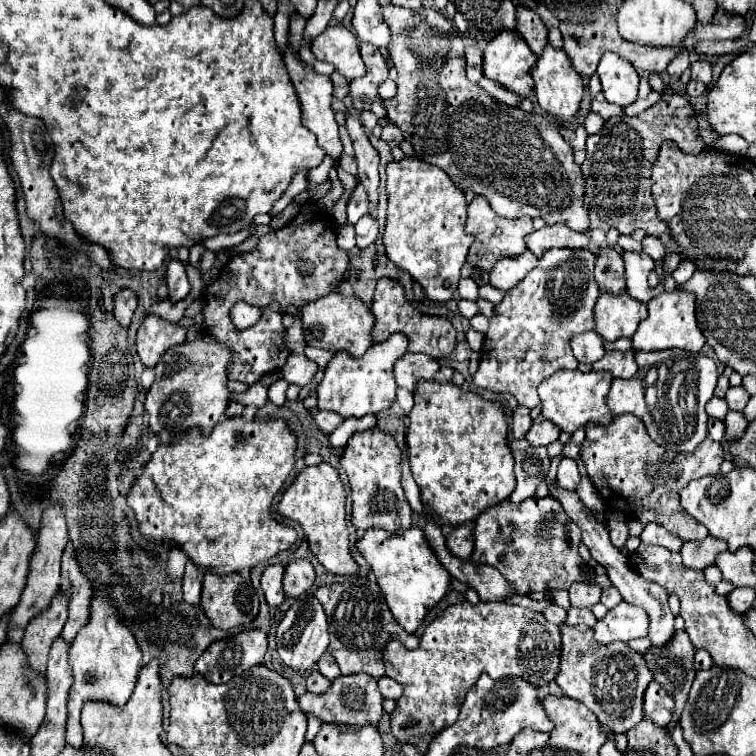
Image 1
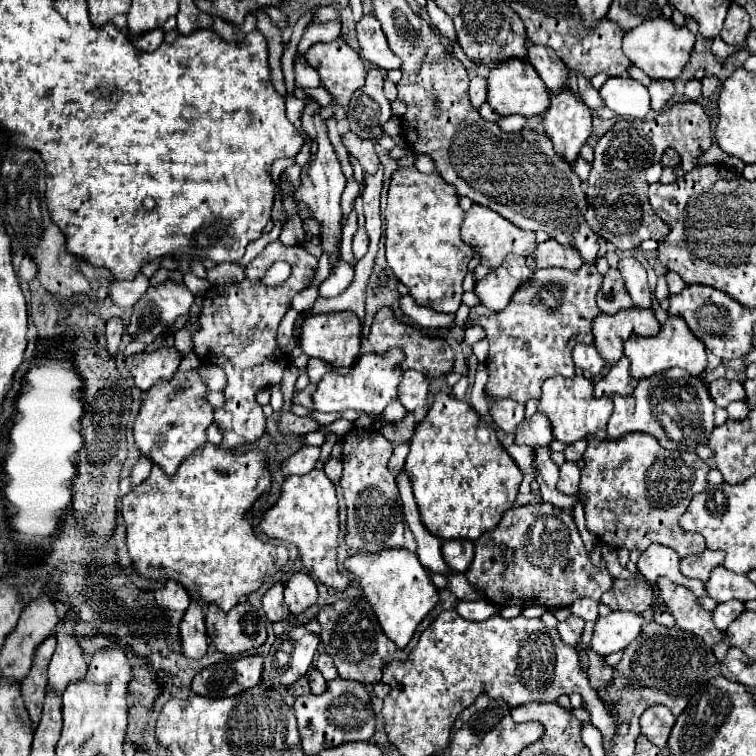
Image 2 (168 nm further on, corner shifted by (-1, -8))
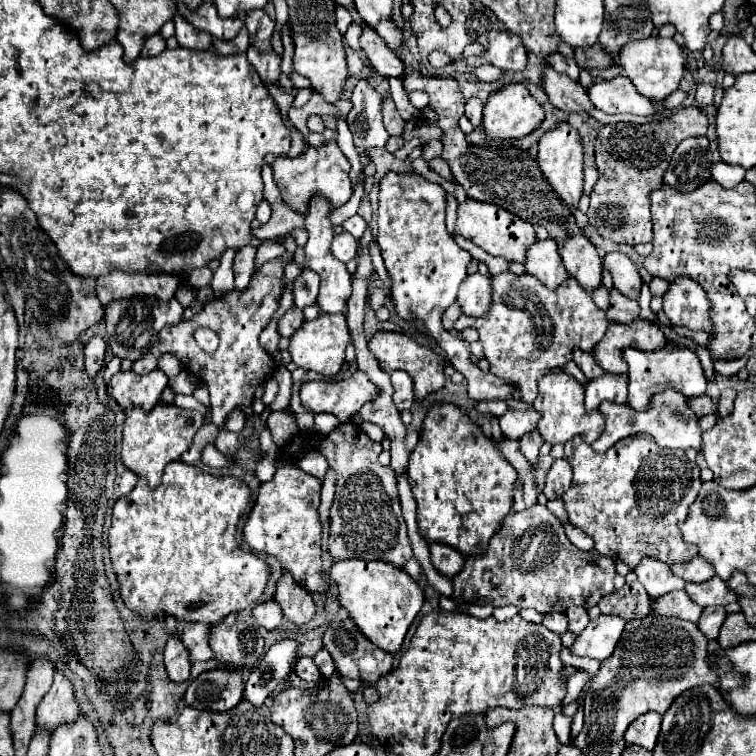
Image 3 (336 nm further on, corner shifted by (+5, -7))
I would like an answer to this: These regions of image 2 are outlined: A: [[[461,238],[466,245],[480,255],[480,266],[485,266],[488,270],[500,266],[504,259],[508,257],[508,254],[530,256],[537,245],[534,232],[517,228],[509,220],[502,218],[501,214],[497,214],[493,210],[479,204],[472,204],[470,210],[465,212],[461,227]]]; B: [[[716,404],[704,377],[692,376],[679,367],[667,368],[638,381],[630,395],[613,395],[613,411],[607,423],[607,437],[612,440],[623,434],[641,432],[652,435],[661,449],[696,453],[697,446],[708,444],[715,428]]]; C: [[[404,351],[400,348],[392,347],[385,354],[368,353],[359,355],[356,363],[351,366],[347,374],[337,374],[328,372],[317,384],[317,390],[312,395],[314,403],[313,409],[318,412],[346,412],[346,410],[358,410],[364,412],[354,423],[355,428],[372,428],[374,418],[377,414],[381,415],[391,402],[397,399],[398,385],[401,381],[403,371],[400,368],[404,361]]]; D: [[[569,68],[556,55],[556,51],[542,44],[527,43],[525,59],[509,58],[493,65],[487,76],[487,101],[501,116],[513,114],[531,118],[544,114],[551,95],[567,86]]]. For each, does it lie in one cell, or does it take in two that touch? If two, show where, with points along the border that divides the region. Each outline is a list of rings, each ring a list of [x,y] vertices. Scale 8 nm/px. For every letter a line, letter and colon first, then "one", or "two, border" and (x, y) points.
A: one
B: one
C: one
D: two, border (525, 59), (534, 68), (551, 94)

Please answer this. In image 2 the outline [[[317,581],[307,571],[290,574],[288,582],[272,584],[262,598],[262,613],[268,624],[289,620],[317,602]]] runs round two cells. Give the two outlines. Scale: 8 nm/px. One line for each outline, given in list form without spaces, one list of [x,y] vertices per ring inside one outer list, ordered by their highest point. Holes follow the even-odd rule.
[[[305,570],[290,574],[285,584],[284,601],[292,617],[304,612],[317,602],[317,583]]]
[[[282,582],[272,584],[262,598],[262,613],[268,621],[268,624],[289,620],[291,612],[284,601],[285,585]]]

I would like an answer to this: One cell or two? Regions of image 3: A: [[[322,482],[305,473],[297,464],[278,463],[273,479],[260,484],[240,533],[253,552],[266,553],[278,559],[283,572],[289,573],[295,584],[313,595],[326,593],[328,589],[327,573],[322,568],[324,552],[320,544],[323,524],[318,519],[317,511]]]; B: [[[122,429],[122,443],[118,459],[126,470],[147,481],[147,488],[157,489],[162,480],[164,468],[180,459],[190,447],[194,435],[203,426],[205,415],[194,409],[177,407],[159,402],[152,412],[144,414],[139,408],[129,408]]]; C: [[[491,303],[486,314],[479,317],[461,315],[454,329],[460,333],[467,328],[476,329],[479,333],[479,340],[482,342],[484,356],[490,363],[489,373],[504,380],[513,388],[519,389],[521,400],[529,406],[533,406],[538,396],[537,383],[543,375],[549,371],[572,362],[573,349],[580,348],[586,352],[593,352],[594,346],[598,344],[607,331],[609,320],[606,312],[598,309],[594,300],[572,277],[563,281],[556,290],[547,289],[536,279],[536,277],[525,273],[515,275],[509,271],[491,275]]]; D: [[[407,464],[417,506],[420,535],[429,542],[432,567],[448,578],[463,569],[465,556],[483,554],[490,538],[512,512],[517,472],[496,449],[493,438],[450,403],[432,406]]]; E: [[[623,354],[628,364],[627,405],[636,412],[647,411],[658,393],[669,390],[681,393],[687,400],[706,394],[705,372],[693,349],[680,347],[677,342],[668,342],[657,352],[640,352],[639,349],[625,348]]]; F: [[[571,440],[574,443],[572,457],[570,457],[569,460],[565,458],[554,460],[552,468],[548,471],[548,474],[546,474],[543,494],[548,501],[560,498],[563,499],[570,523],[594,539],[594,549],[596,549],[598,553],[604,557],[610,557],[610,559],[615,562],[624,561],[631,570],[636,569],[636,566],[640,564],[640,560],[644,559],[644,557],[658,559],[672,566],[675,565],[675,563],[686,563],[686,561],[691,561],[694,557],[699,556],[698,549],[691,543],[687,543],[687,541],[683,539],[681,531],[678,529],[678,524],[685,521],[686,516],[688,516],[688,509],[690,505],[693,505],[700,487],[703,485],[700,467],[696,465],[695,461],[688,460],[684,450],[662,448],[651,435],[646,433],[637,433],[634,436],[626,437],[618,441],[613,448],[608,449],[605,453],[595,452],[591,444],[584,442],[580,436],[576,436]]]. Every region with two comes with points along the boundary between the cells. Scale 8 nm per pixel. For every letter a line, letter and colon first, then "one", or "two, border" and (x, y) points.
A: one
B: one
C: one
D: two, border (429, 543), (438, 542), (446, 544), (455, 548), (464, 556)
E: one
F: two, border (569, 460), (572, 470), (571, 483), (560, 497)

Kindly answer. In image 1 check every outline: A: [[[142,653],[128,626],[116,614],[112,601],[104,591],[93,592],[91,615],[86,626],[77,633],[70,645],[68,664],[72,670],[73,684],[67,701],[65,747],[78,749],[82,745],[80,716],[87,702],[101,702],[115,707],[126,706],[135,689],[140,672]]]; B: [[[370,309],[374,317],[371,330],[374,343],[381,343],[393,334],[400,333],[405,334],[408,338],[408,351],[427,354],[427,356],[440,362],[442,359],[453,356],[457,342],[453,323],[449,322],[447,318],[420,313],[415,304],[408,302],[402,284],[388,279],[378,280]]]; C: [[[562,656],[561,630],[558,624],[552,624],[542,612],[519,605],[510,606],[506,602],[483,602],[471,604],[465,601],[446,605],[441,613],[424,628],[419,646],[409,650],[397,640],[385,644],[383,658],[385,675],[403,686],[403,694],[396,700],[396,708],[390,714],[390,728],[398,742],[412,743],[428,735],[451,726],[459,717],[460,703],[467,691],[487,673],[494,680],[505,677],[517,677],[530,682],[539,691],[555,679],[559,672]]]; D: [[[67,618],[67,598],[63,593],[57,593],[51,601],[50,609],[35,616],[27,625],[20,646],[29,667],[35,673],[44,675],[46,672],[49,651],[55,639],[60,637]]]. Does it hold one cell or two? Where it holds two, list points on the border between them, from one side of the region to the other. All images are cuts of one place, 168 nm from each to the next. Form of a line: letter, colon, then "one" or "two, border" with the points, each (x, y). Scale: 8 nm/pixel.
A: one
B: one
C: one
D: one

